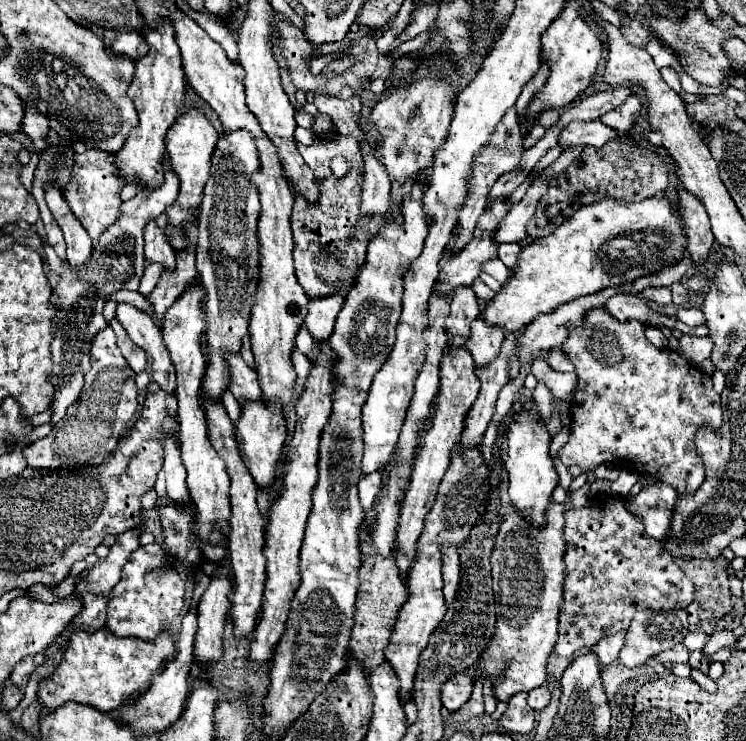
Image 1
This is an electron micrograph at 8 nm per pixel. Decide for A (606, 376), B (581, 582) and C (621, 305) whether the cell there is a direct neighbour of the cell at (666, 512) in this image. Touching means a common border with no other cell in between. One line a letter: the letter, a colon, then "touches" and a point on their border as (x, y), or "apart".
A: touches (669, 485)
B: touches (641, 520)
C: apart

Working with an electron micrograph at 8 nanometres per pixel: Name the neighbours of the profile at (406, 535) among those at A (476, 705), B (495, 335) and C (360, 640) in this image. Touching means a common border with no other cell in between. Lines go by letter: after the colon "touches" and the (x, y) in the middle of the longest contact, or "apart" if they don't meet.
A: apart
B: touches (470, 356)
C: touches (398, 568)

